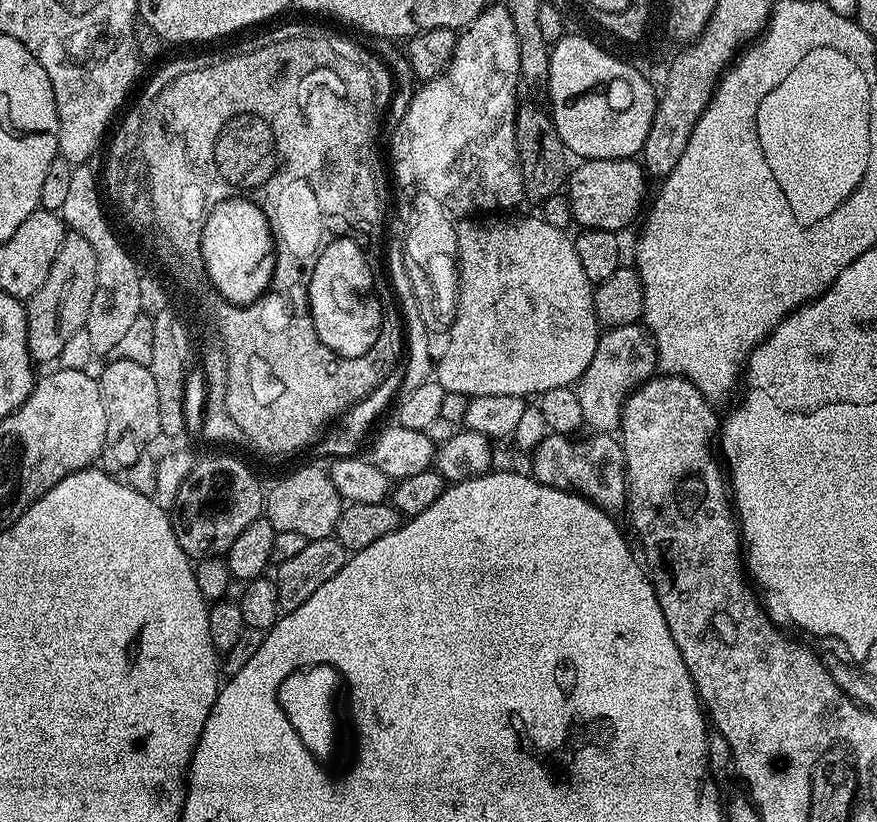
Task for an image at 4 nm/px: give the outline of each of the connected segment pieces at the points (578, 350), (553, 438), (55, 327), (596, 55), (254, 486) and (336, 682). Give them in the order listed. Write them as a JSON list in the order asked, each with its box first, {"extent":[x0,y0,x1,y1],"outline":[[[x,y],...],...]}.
[{"extent":[438,214,602,398],"outline":[[[532,214],[532,216],[516,216],[513,220],[496,220],[500,218],[492,218],[489,224],[479,224],[479,219],[476,218],[460,218],[455,221],[454,231],[456,233],[456,263],[458,271],[464,276],[464,300],[460,300],[460,320],[450,325],[452,331],[452,349],[448,352],[448,360],[444,360],[444,368],[440,368],[440,376],[438,382],[444,388],[445,392],[457,392],[467,398],[482,396],[482,395],[516,395],[523,398],[535,397],[537,394],[545,392],[546,390],[554,390],[555,388],[567,388],[575,385],[576,381],[580,379],[581,374],[586,370],[586,366],[590,366],[590,358],[594,358],[594,350],[600,341],[600,333],[602,325],[598,317],[594,314],[594,298],[592,297],[594,285],[590,278],[586,278],[586,270],[582,270],[582,262],[578,259],[578,250],[574,243],[573,237],[569,235],[565,229],[555,228],[550,226],[550,222],[540,219],[539,215]]]},{"extent":[530,434,628,514],"outline":[[[547,434],[530,452],[531,479],[548,488],[562,488],[594,501],[609,514],[623,509],[628,495],[628,467],[624,446],[612,434],[592,434],[589,440],[576,440],[564,434]]]},{"extent":[26,230,98,365],"outline":[[[71,230],[65,231],[64,241],[58,250],[58,258],[54,258],[54,266],[50,266],[50,274],[46,274],[46,282],[33,296],[26,301],[28,313],[28,349],[37,365],[59,361],[66,341],[73,334],[84,331],[84,323],[90,314],[90,302],[94,302],[94,290],[98,278],[98,258],[94,254],[94,246],[82,238],[82,234]]]},{"extent":[546,34,657,160],"outline":[[[565,34],[551,45],[551,49],[546,97],[552,103],[550,115],[565,149],[573,157],[580,156],[576,158],[584,160],[627,160],[639,157],[656,113],[657,98],[650,82],[638,74],[627,59],[613,54],[588,36]]]},{"extent":[171,456,266,561],"outline":[[[208,456],[197,459],[196,465],[190,470],[190,478],[182,482],[182,490],[178,490],[176,507],[171,509],[172,529],[178,538],[178,546],[193,561],[208,560],[211,556],[223,557],[234,546],[234,538],[250,526],[250,522],[261,519],[266,508],[266,492],[260,489],[260,480],[240,460],[232,456]]]},{"extent":[277,664,342,758],"outline":[[[309,664],[301,666],[297,672],[291,672],[278,690],[277,702],[282,706],[284,718],[290,722],[294,734],[298,734],[300,744],[306,746],[309,757],[321,758],[332,752],[336,744],[336,691],[342,688],[342,680],[335,668],[328,664]]]}]

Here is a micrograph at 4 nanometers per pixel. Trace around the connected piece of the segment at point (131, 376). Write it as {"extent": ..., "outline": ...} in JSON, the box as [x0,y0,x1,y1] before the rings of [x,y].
{"extent":[98,359,161,474],"outline":[[[109,359],[107,363],[104,373],[99,373],[98,376],[100,393],[106,406],[106,442],[102,453],[102,464],[107,471],[120,474],[130,466],[134,466],[134,462],[138,462],[138,458],[142,458],[142,454],[149,451],[148,443],[155,436],[161,435],[158,422],[158,390],[154,387],[154,376],[150,374],[148,366],[128,360]]]}

